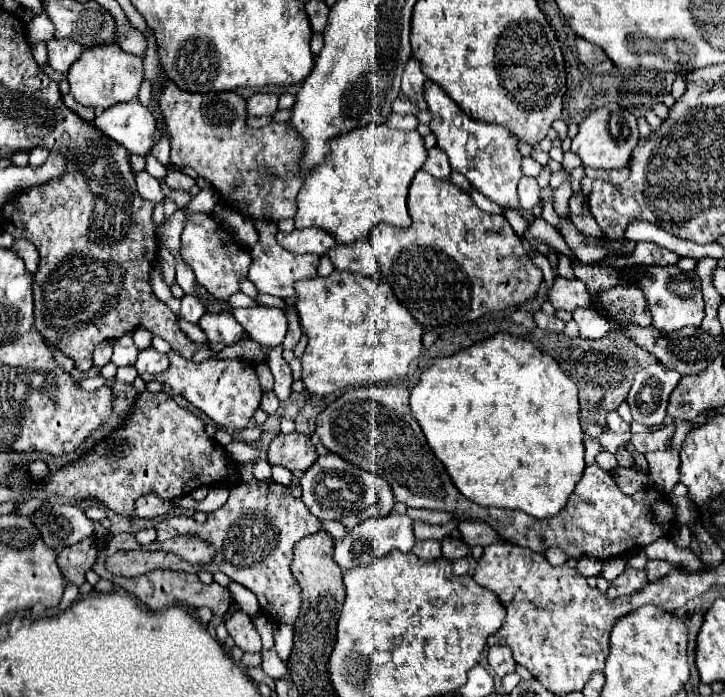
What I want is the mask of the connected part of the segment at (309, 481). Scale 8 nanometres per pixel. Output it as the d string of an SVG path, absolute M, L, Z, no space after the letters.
M337 456L319 458L301 478L303 502L319 520L341 520L343 516L359 516L369 506L377 504L379 514L387 516L395 506L395 496L389 482L381 476L369 474Z

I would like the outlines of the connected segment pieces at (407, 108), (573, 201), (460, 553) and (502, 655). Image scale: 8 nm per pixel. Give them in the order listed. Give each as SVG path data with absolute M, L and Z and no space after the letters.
M398 97L392 104L392 112L398 113L401 115L405 114L418 114L419 108L416 104L411 103L410 101Z
M581 192L574 194L569 200L569 210L571 214L582 214L587 207L587 196Z
M445 536L441 540L441 550L443 550L443 556L449 560L457 560L457 558L463 558L469 554L469 546L451 536Z
M493 646L489 648L489 654L487 654L487 660L489 660L489 666L493 668L493 672L497 676L507 676L511 672L515 672L515 660L511 656L511 650L507 646Z

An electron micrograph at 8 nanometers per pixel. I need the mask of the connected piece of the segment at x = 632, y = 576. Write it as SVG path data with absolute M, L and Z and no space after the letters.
M625 568L617 580L611 582L609 590L607 590L607 596L609 598L619 598L619 596L629 596L629 594L635 594L637 590L641 590L643 586L649 584L649 578L647 578L647 572L645 570L635 570L635 568Z

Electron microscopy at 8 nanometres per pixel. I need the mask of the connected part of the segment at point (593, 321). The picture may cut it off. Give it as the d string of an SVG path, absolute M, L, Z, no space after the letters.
M591 308L573 310L573 320L579 326L581 338L601 338L611 330L611 324Z

